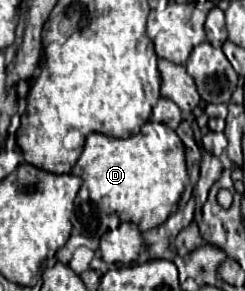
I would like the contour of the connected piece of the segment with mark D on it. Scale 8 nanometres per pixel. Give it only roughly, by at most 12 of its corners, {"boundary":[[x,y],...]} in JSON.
{"boundary":[[150,120],[89,134],[71,172],[85,236],[105,214],[163,224],[189,182],[183,142]]}

